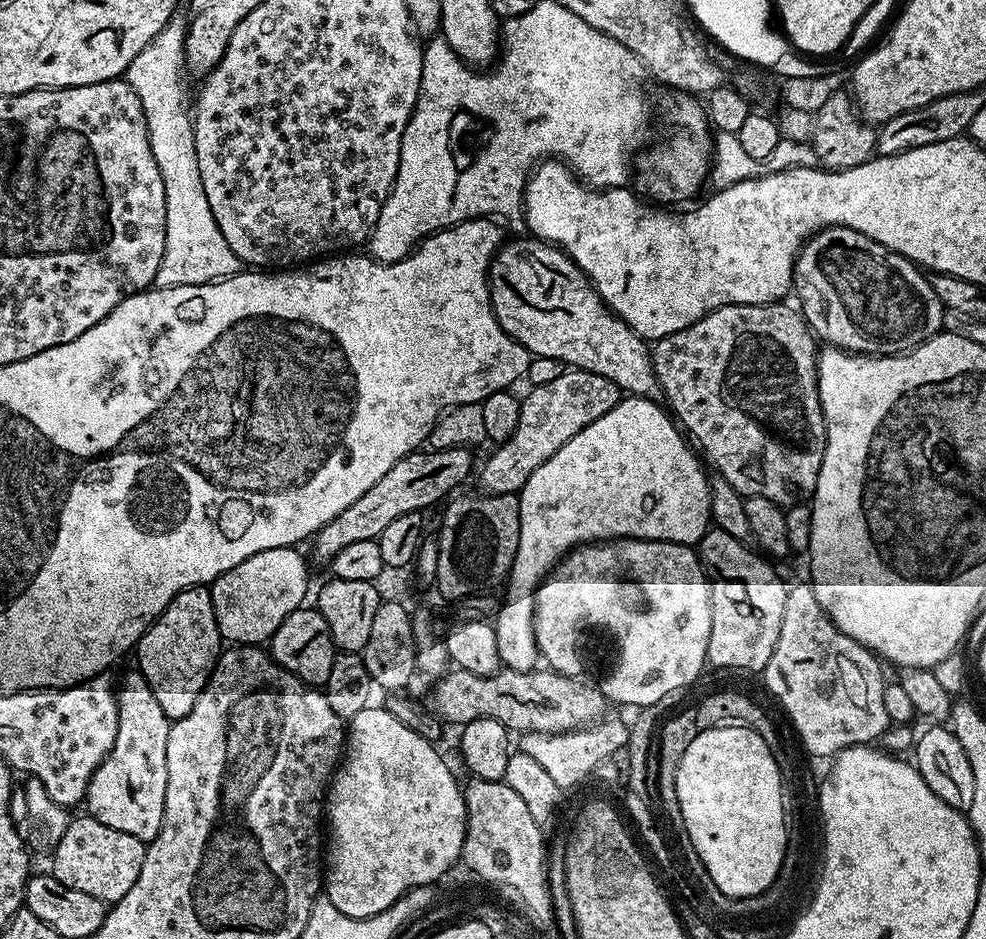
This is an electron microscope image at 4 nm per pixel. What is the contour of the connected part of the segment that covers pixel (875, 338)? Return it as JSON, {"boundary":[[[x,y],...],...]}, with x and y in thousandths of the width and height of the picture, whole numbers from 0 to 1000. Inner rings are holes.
{"boundary":[[[837,241],[833,247],[819,252],[807,275],[803,301],[805,315],[809,318],[828,319],[824,329],[817,332],[820,349],[837,367],[853,371],[856,375],[874,379],[911,379],[939,365],[958,348],[959,329],[951,313],[947,313],[944,297],[918,273],[904,268],[865,243]]]}

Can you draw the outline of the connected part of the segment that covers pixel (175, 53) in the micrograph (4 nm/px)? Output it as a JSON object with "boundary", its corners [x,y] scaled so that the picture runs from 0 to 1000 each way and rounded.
{"boundary":[[[175,17],[172,24],[144,52],[140,62],[132,66],[128,78],[130,89],[144,109],[152,160],[168,202],[168,262],[158,293],[159,307],[214,302],[238,294],[245,285],[243,276],[237,266],[233,266],[229,253],[225,253],[217,228],[213,228],[213,215],[209,215],[209,202],[205,202],[205,190],[201,185],[193,115],[187,112],[187,89],[183,86],[183,80],[189,77],[189,21],[185,17]]]}

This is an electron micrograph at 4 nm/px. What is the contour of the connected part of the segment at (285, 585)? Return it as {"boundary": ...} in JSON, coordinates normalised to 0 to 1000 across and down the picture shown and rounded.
{"boundary":[[[275,583],[249,594],[215,619],[212,630],[224,678],[241,688],[273,683],[282,667],[309,642],[312,605],[301,583]]]}

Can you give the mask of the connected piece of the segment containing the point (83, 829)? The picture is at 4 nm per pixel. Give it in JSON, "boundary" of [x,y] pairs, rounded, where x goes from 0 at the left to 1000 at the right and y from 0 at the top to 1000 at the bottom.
{"boundary":[[[82,867],[81,870],[70,872],[67,888],[57,898],[53,912],[52,932],[56,933],[63,944],[71,944],[71,948],[83,948],[83,952],[91,952],[91,956],[99,956],[106,964],[113,965],[132,949],[132,944],[140,939],[140,931],[144,931],[147,896],[136,892],[136,888],[124,888],[112,880],[103,880],[94,869]]]}

